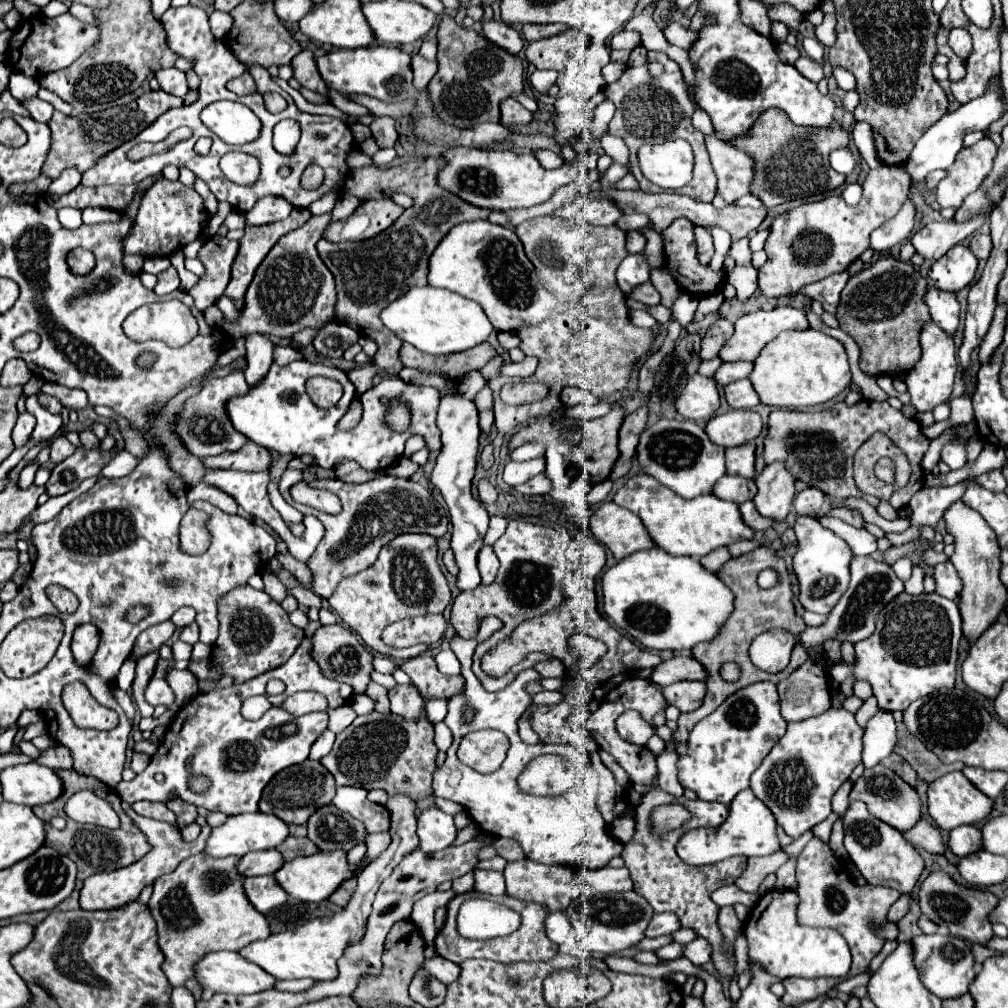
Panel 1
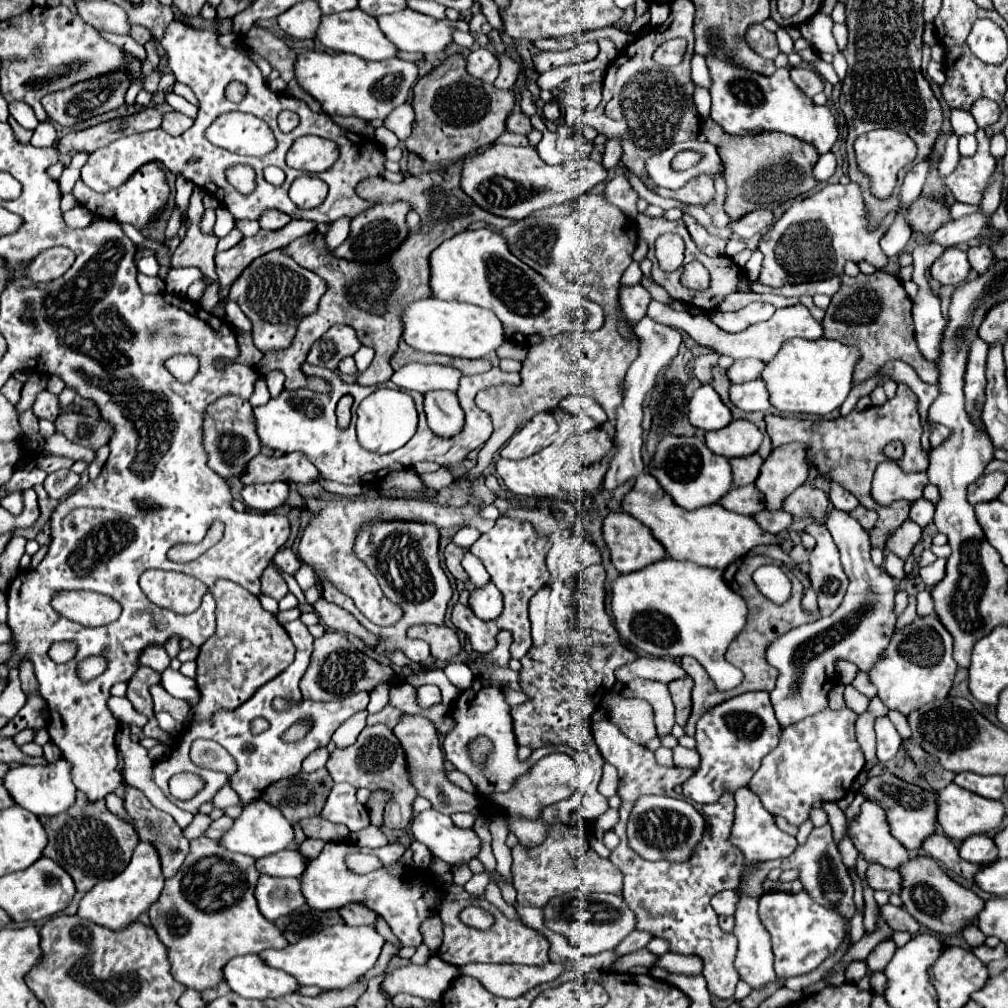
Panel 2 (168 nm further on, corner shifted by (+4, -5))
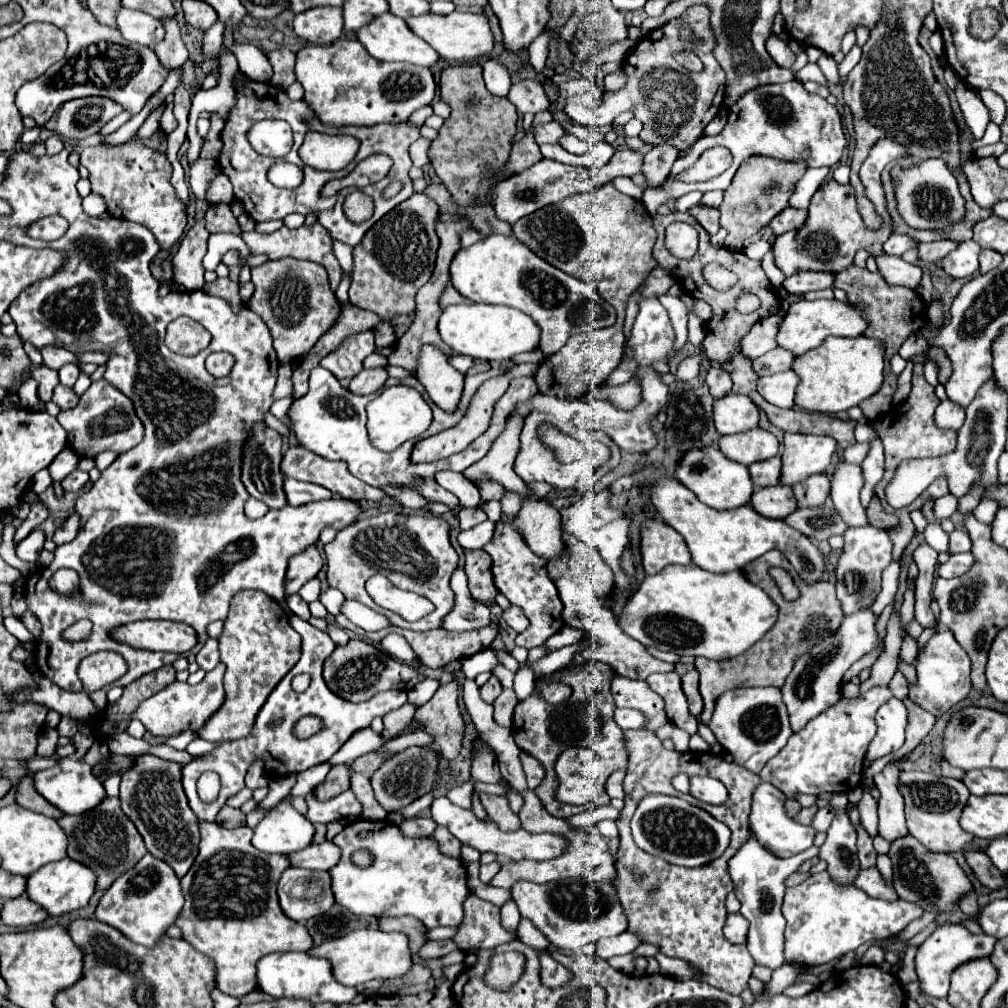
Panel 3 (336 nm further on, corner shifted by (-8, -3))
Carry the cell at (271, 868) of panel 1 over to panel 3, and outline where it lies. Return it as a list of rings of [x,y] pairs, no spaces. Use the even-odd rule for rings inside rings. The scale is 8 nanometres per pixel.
[[[325,841],[321,845],[309,845],[295,855],[289,855],[293,867],[313,869],[313,871],[329,871],[341,859],[341,849],[333,841]]]

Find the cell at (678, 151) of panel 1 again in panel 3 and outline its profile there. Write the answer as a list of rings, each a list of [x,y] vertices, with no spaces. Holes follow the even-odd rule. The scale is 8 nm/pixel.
[[[795,79],[791,83],[781,83],[781,85],[763,85],[763,87],[757,87],[755,91],[749,91],[749,95],[743,95],[739,99],[739,103],[735,103],[731,107],[729,121],[719,135],[697,139],[695,145],[691,147],[691,153],[685,159],[677,159],[673,163],[669,177],[663,181],[663,185],[647,187],[643,191],[643,205],[651,215],[655,215],[659,205],[675,201],[689,191],[695,191],[695,189],[703,191],[703,193],[713,191],[713,189],[723,191],[729,187],[739,165],[755,155],[775,157],[775,159],[783,159],[783,161],[805,161],[807,167],[833,167],[835,163],[839,163],[845,143],[847,141],[843,135],[841,117],[839,117],[837,109],[833,105],[829,105],[825,99],[821,99],[819,95],[805,91],[803,83],[799,83]],[[715,145],[727,147],[733,155],[733,165],[723,175],[709,179],[705,183],[673,181],[673,177],[679,175],[681,171],[685,171],[687,167],[691,167],[703,155],[703,151],[707,151]]]

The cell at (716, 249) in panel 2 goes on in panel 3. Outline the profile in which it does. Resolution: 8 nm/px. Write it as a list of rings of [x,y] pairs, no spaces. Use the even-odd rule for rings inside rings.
[[[695,205],[689,209],[689,213],[699,221],[699,225],[709,235],[715,235],[719,231],[719,209],[713,209],[707,205]]]

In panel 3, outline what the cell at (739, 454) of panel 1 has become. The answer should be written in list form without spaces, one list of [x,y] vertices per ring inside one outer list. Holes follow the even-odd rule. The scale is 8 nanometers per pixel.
[[[775,455],[773,459],[753,463],[753,465],[749,465],[749,473],[751,473],[753,481],[765,481],[765,483],[753,483],[755,489],[777,485],[779,477],[781,477],[781,457]]]

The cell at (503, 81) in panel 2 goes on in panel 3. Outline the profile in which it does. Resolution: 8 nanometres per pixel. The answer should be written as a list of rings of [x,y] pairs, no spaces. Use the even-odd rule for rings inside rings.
[[[519,81],[511,87],[509,91],[509,97],[507,97],[515,107],[517,107],[517,113],[521,115],[537,115],[539,111],[545,111],[551,107],[551,101],[549,97],[545,95],[543,87],[535,81]]]

